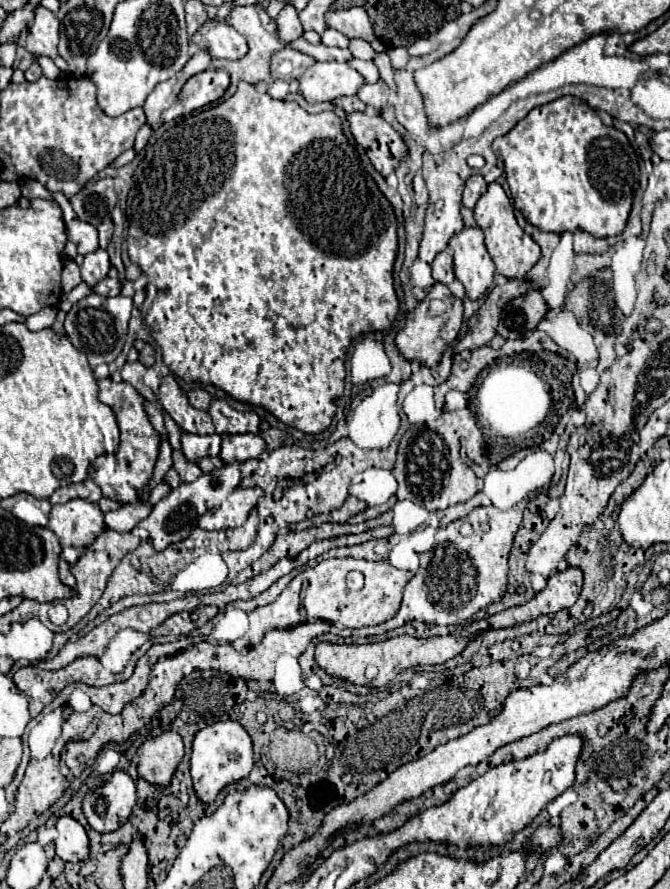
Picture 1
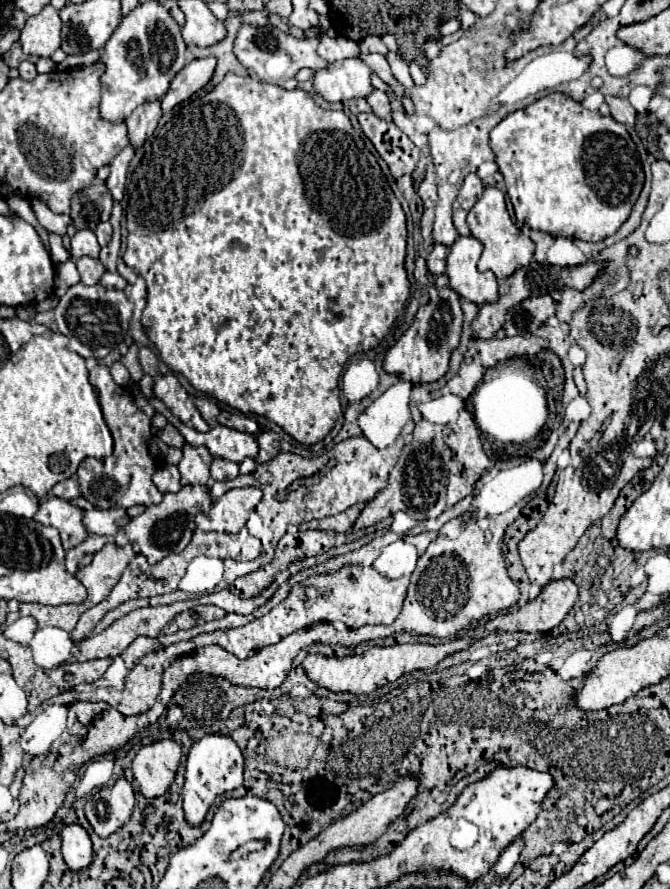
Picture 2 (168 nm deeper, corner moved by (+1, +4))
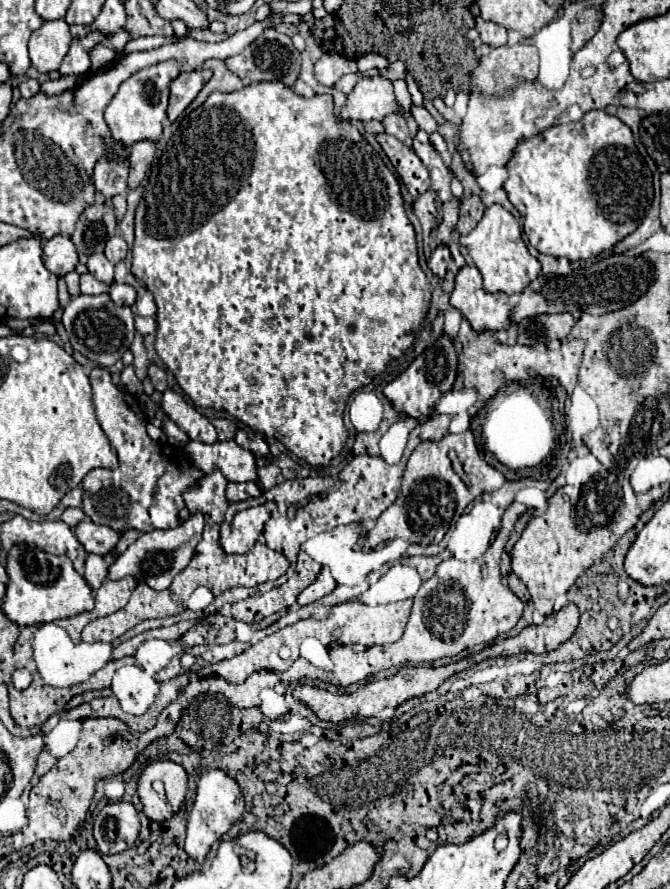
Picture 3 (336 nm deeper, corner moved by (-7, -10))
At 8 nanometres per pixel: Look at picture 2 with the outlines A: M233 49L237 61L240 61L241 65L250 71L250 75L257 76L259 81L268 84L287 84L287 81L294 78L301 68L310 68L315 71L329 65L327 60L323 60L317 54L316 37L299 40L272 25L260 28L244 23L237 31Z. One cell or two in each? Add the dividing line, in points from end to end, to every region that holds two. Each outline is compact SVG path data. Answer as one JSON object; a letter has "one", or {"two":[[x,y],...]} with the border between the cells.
{"A":"one"}

